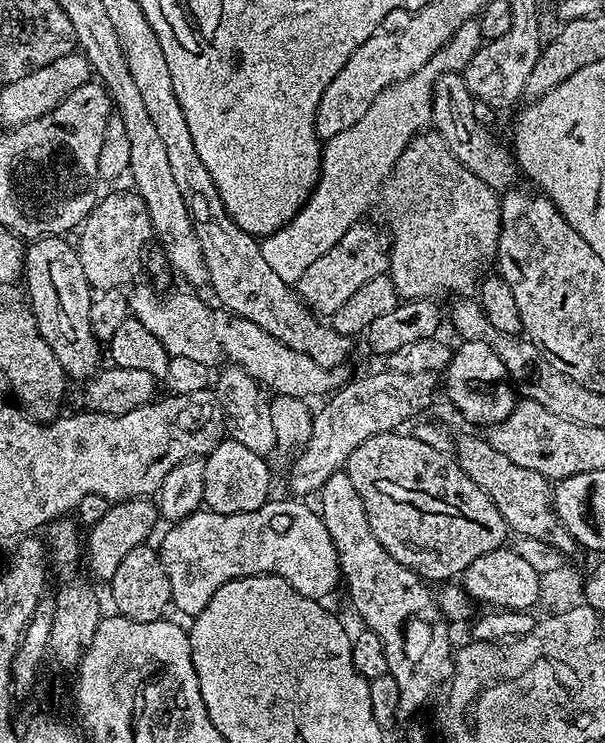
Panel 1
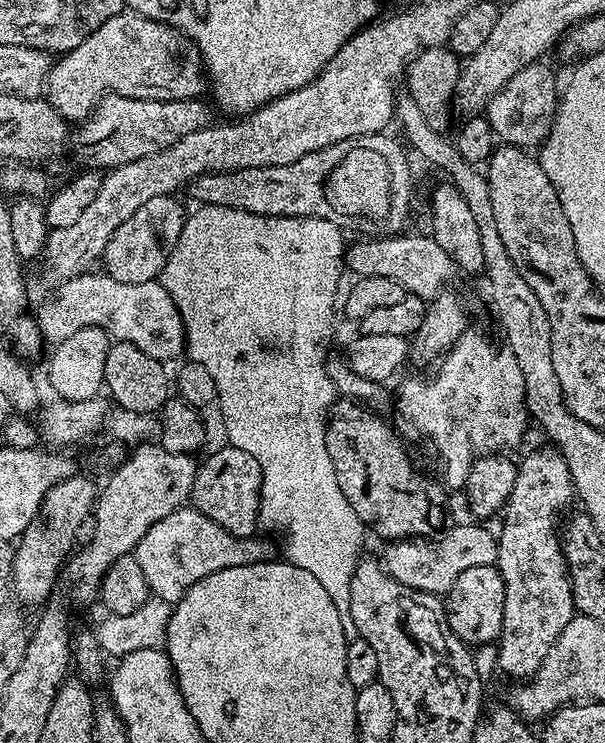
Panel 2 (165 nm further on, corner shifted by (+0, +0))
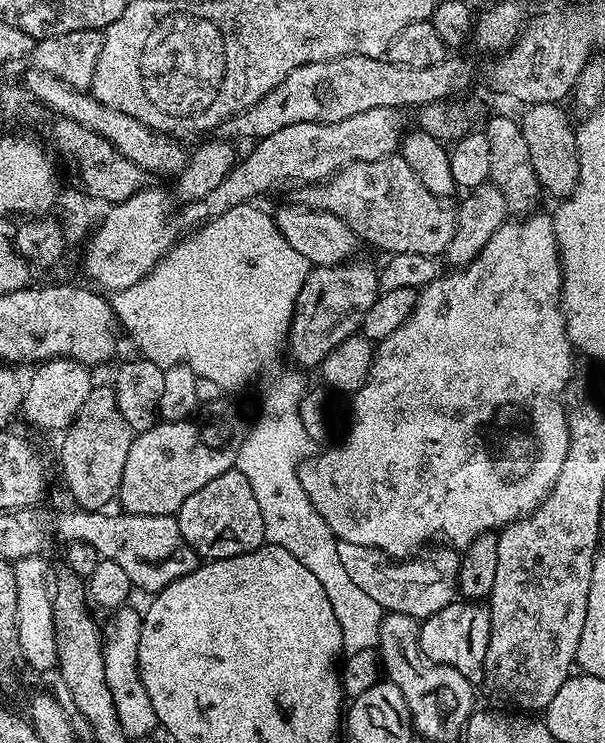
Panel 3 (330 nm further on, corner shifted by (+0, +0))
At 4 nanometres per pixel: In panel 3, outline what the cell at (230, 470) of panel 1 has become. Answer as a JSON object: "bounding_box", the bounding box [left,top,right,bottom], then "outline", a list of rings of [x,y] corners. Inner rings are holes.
{"bounding_box":[175,467,266,562],"outline":[[[235,467],[218,474],[218,478],[211,482],[206,482],[202,490],[194,490],[194,494],[190,494],[186,502],[182,502],[175,517],[182,530],[182,538],[186,538],[197,557],[204,562],[234,558],[238,554],[258,550],[266,543],[262,510],[258,510],[254,490],[250,487],[250,482],[246,482],[246,474]]]}

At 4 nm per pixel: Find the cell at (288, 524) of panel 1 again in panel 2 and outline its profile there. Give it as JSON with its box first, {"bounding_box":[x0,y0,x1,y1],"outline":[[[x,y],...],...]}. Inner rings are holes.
{"bounding_box":[134,506,274,606],"outline":[[[185,506],[154,522],[136,543],[134,555],[138,566],[142,566],[149,593],[174,606],[194,582],[202,582],[202,578],[230,566],[263,564],[265,560],[273,559],[274,552],[271,542],[263,540],[260,534],[235,536],[230,530],[222,530],[218,522],[206,518],[206,514]]]}

